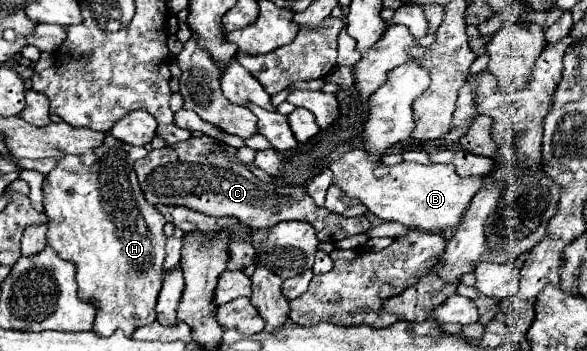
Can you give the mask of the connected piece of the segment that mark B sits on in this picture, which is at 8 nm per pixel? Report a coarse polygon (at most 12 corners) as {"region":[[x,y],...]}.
{"region":[[353,149],[333,185],[381,221],[459,225],[483,179],[445,163],[379,163]]}

